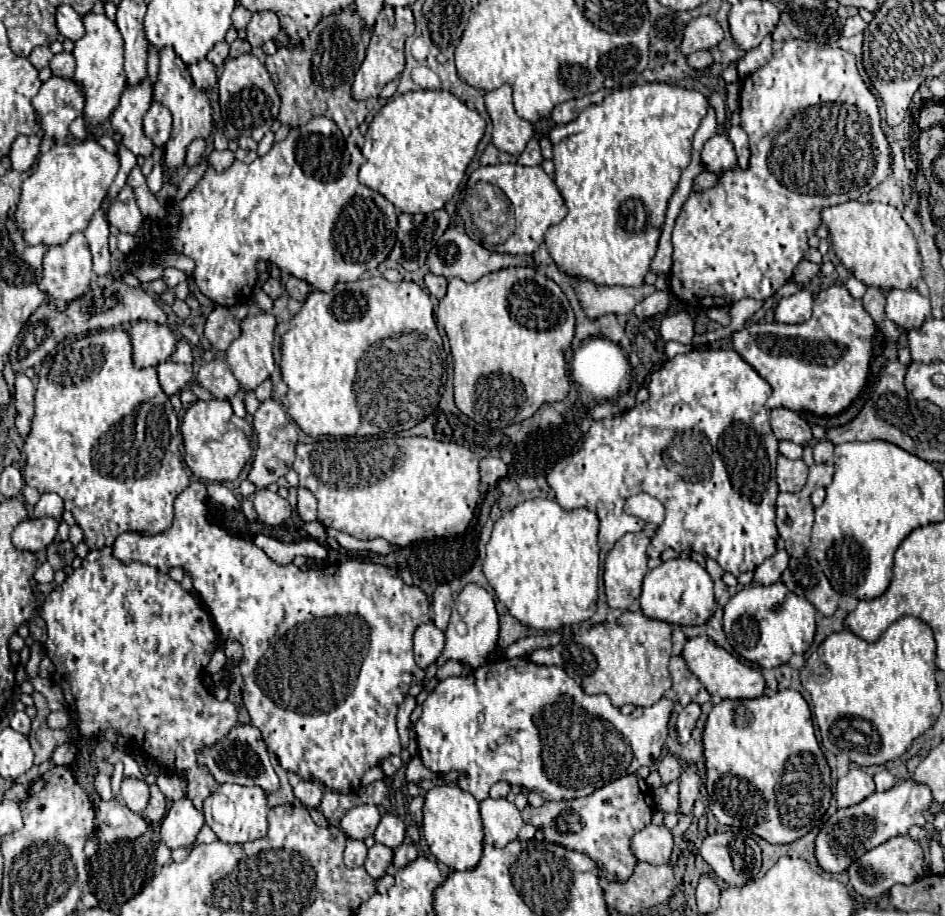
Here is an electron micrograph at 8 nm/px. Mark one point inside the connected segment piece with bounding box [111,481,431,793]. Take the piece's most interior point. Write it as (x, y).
(323, 687)

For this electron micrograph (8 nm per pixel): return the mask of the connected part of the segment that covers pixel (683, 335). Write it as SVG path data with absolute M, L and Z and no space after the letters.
M679 311L675 315L667 315L661 321L659 333L663 341L679 341L683 345L691 345L693 343L693 335L695 335L695 321L693 321L693 313L689 311Z

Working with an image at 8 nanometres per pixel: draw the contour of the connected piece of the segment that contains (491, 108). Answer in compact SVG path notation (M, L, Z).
M509 85L485 93L485 107L493 121L493 145L499 151L517 157L533 137L533 127L515 113L511 93Z

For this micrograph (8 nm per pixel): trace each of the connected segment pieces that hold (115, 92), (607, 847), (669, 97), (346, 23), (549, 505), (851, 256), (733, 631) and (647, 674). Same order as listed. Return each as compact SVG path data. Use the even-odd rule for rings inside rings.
M87 13L83 15L85 23L85 35L75 41L73 57L75 57L75 83L79 83L79 89L83 91L85 97L85 109L83 109L83 119L87 127L99 127L103 125L115 107L119 105L123 87L127 87L127 77L123 71L123 39L117 29L117 25L107 19L107 15L95 15Z
M625 775L593 791L589 797L571 801L545 801L541 807L527 805L523 811L523 821L545 833L545 841L589 855L599 869L599 875L607 881L627 881L637 863L631 853L629 839L633 833L641 831L651 823L653 799L647 787L641 791L639 775Z
M645 83L613 91L601 105L583 109L575 121L557 125L549 133L553 143L555 185L561 191L569 213L559 225L551 225L547 229L545 245L551 259L563 273L603 287L643 285L657 251L667 203L679 183L681 171L691 161L691 141L701 119L707 115L707 109L709 99L695 89L667 83ZM627 199L639 199L645 205L645 227L623 227L623 221L619 225L619 207Z
M343 9L339 15L331 15L331 17L323 19L301 45L281 47L281 49L277 49L275 55L269 55L267 57L267 71L269 71L269 75L277 87L277 93L281 97L281 111L277 115L281 125L301 127L309 119L323 115L323 117L335 121L343 135L349 135L355 127L359 127L365 121L367 109L365 109L363 101L355 101L351 97L351 83L353 83L355 71L359 69L359 65L365 59L367 45L369 45L369 33L363 29L361 17L353 9Z
M529 499L519 503L515 509L507 511L497 519L491 539L487 543L487 557L483 563L483 573L489 579L495 595L507 605L509 613L533 629L555 631L563 625L573 625L589 619L595 613L598 599L599 553L597 531L599 519L589 509L565 511L557 501L551 499Z
M847 201L825 207L821 211L821 221L829 229L829 241L835 255L853 277L861 279L869 287L873 285L883 291L893 287L917 287L917 281L921 279L921 257L917 241L895 207L873 201Z
M781 581L773 585L747 585L725 605L723 627L727 641L743 659L761 669L779 667L789 661L793 653L805 653L815 635L815 607L791 593Z
M623 611L615 623L599 623L583 635L573 635L549 649L537 649L529 655L539 665L559 665L583 687L587 695L605 693L615 707L627 703L649 707L671 689L667 671L671 659L671 625L645 617L641 611Z

